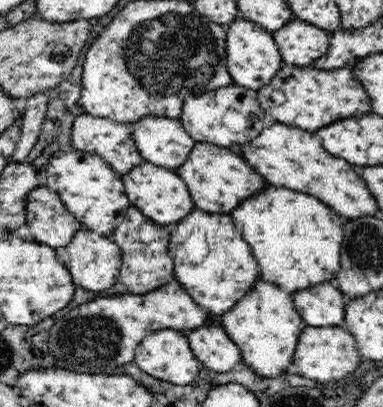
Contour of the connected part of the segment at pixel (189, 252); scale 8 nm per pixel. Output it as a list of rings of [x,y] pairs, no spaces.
[[[198,213],[187,215],[172,226],[169,254],[173,259],[175,279],[186,287],[188,295],[213,315],[224,315],[258,280],[258,265],[250,245],[238,235],[230,215]]]

